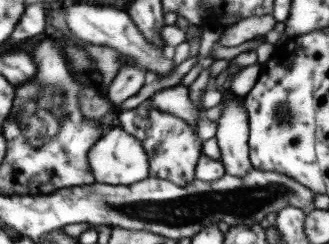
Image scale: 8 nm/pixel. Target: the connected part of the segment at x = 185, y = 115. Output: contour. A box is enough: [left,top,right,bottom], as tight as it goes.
[149,84,200,130]

